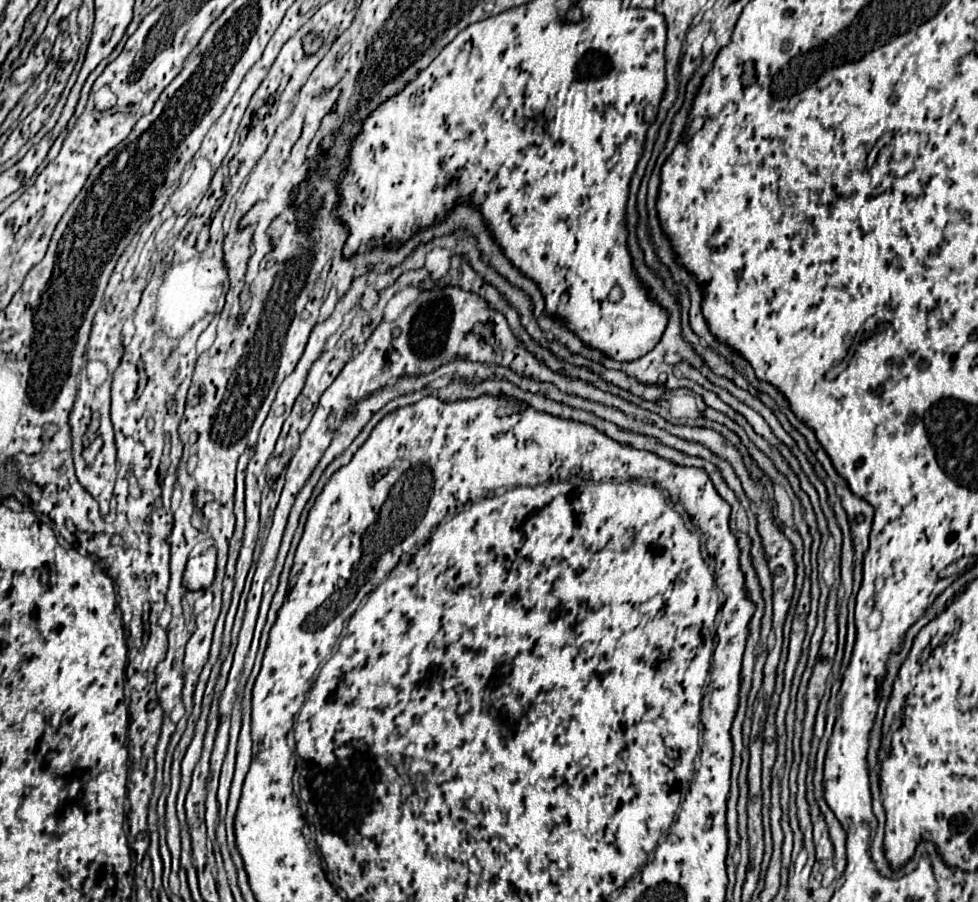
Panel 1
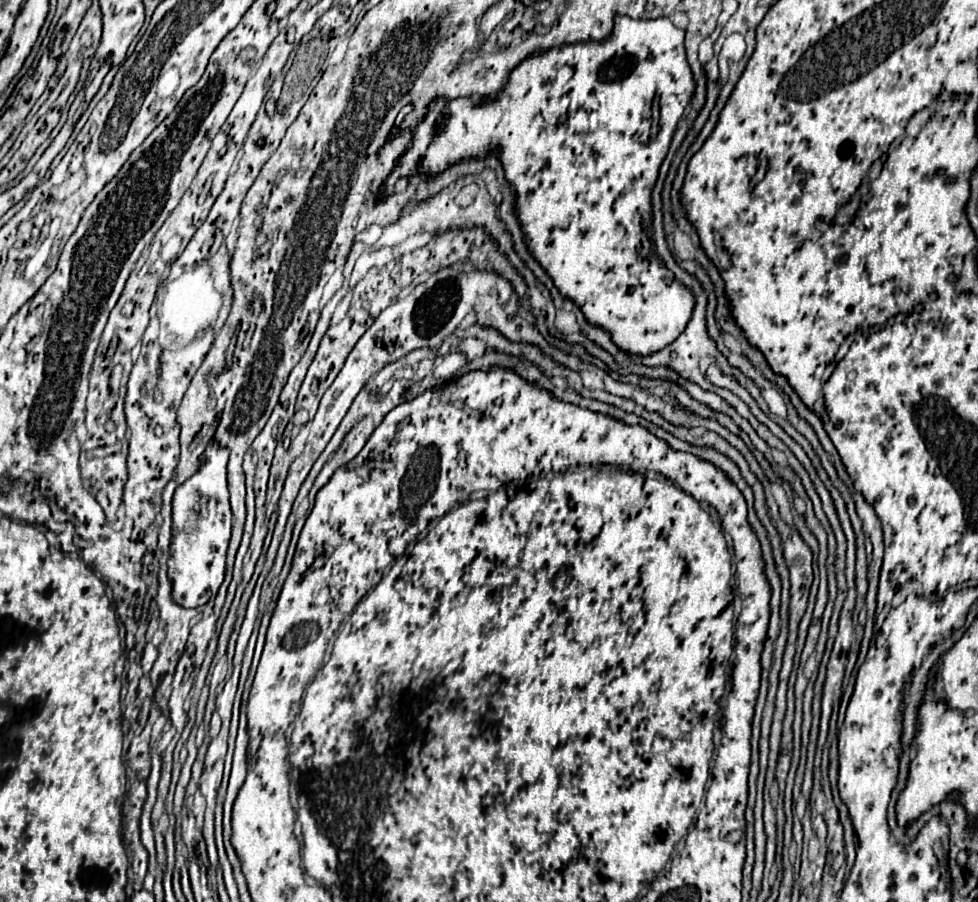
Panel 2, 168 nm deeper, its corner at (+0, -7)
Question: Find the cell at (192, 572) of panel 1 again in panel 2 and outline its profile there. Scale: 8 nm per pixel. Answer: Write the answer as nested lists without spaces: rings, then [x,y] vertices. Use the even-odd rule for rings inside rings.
[[[210,440],[204,460],[194,476],[182,482],[172,500],[172,542],[168,558],[168,576],[172,582],[172,602],[184,608],[204,606],[214,600],[226,566],[226,550],[232,530],[232,510],[230,494],[226,486],[226,464],[228,448]],[[204,500],[204,512],[196,512],[196,506]]]

